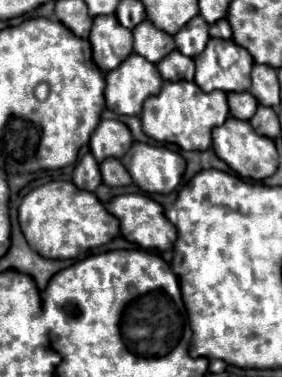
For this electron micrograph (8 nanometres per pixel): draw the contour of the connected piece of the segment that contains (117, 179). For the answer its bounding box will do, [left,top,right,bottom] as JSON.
[101,158,131,186]

